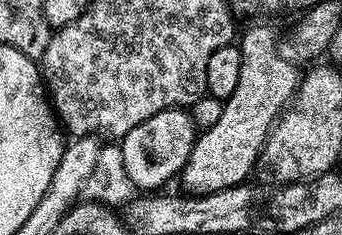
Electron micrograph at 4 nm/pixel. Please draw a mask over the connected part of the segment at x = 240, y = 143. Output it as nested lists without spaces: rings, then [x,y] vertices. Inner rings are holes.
[[[258,23],[255,27],[250,27],[242,35],[242,40],[236,43],[240,53],[240,73],[236,81],[236,89],[222,104],[222,112],[216,123],[205,128],[195,138],[194,148],[188,158],[186,166],[180,172],[180,180],[187,187],[187,192],[195,196],[214,194],[218,190],[226,189],[234,184],[243,184],[254,163],[259,162],[262,154],[262,144],[270,136],[270,129],[278,122],[279,115],[286,110],[289,102],[294,97],[294,92],[298,90],[300,82],[300,71],[297,71],[284,56],[278,52],[278,35],[270,27]]]

